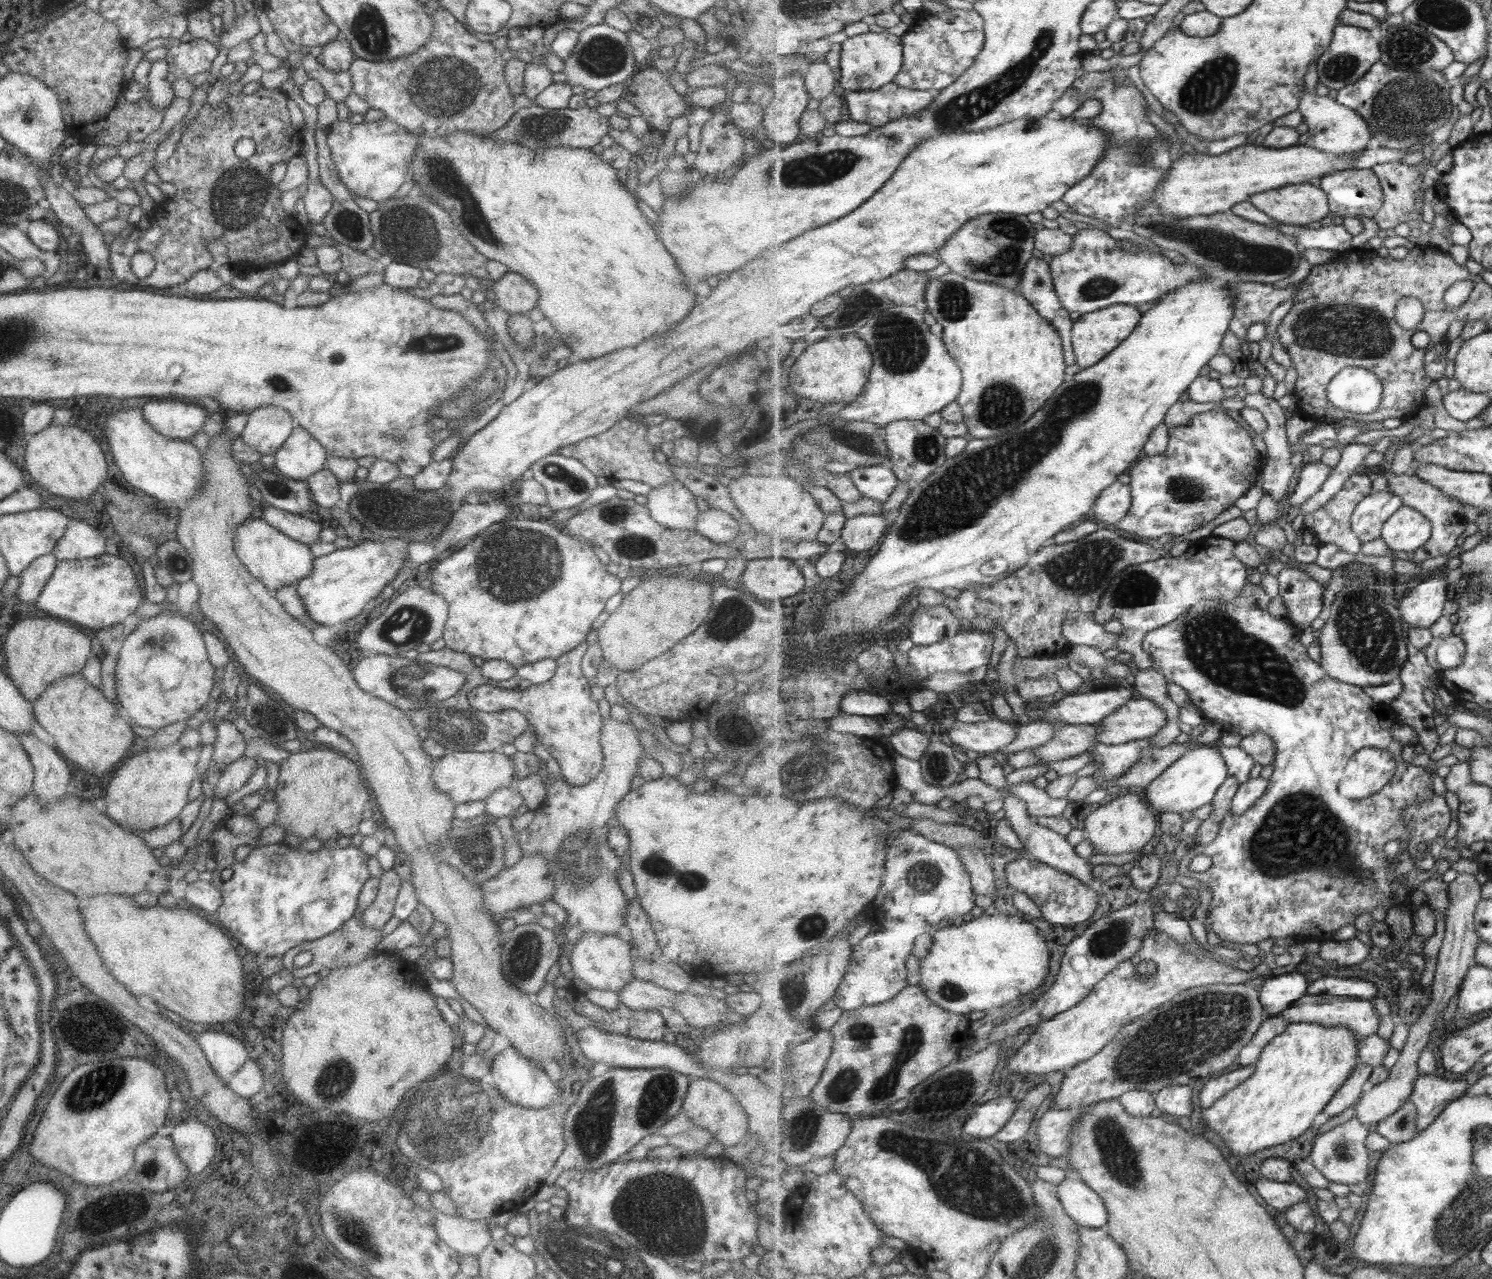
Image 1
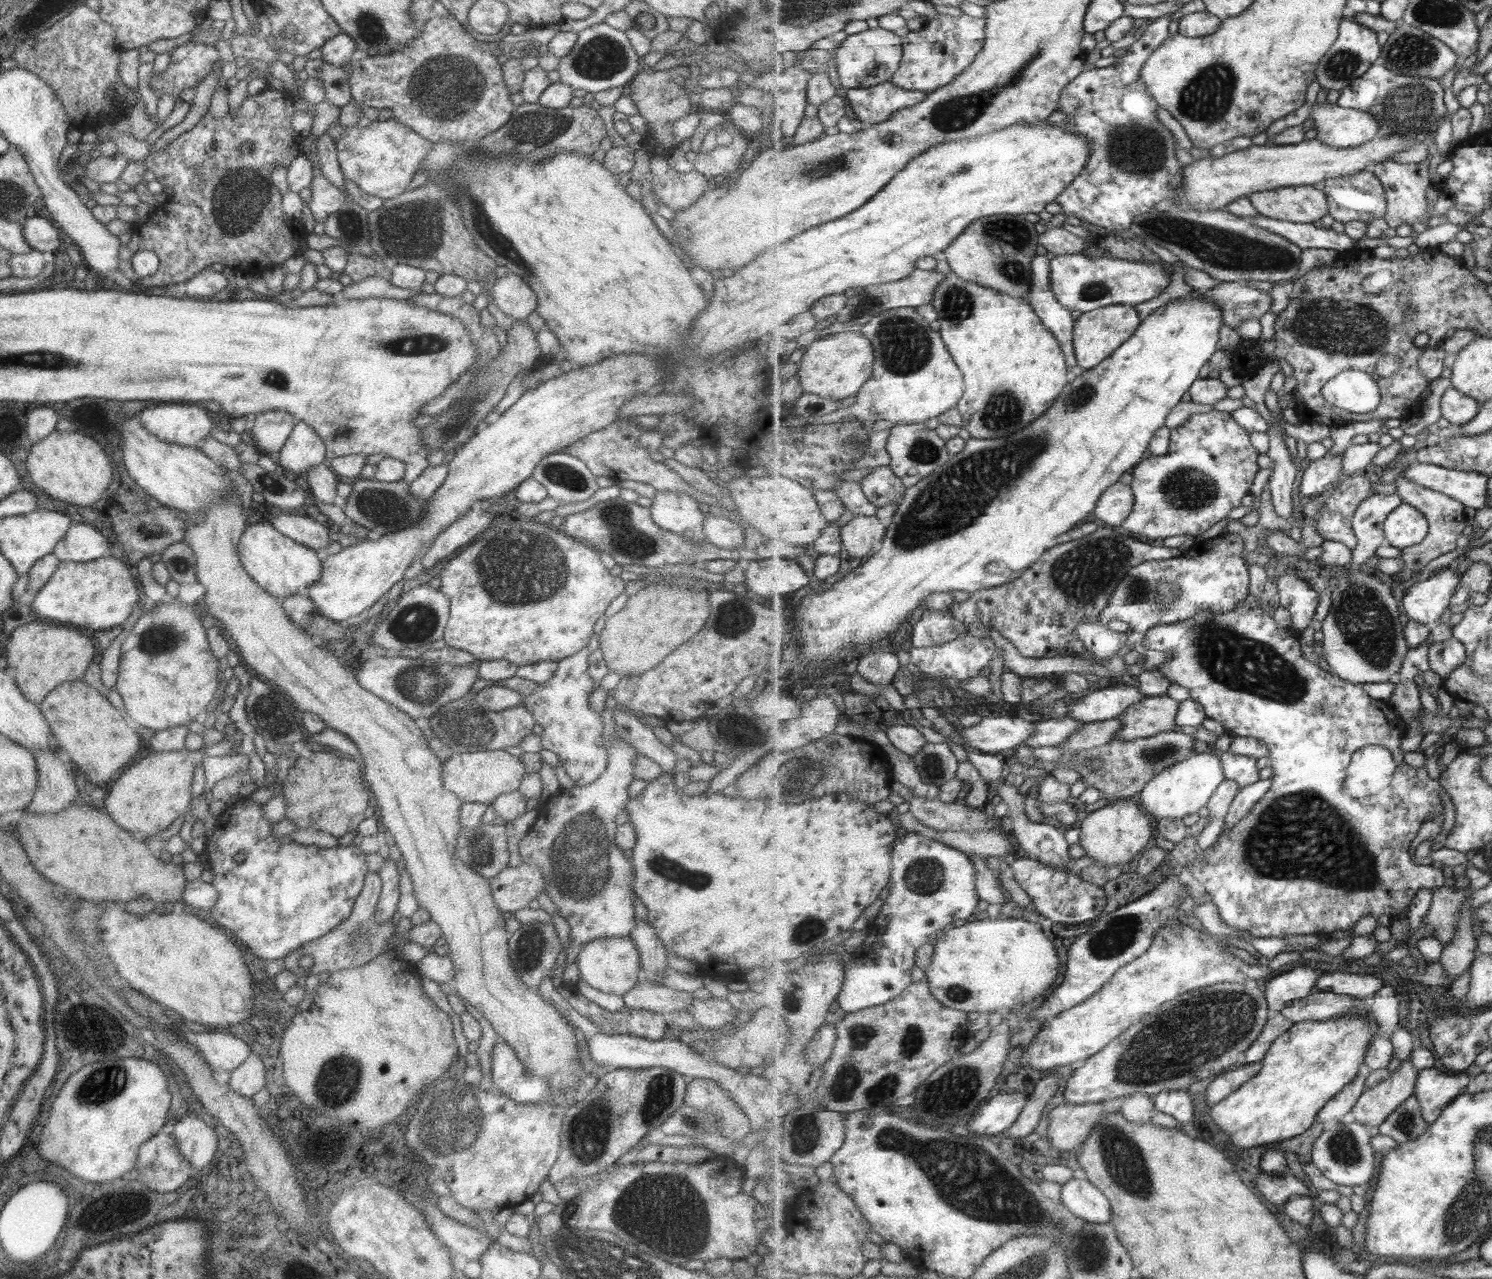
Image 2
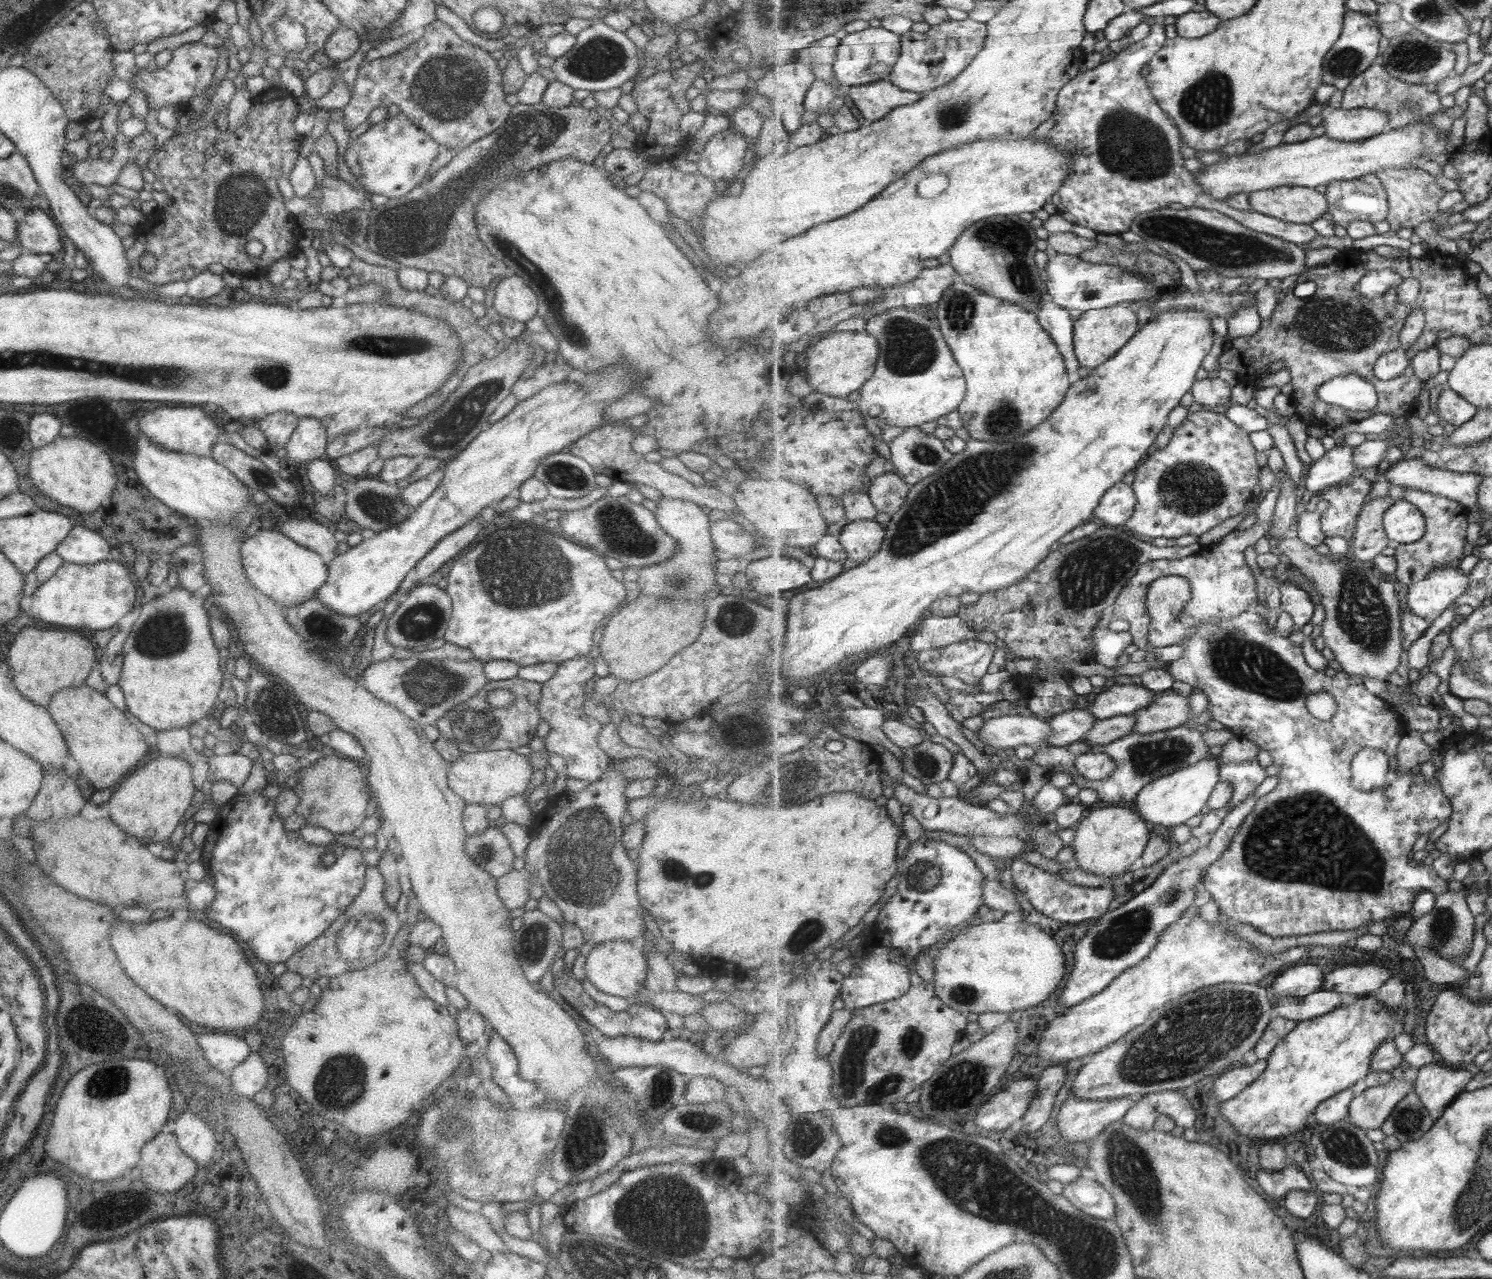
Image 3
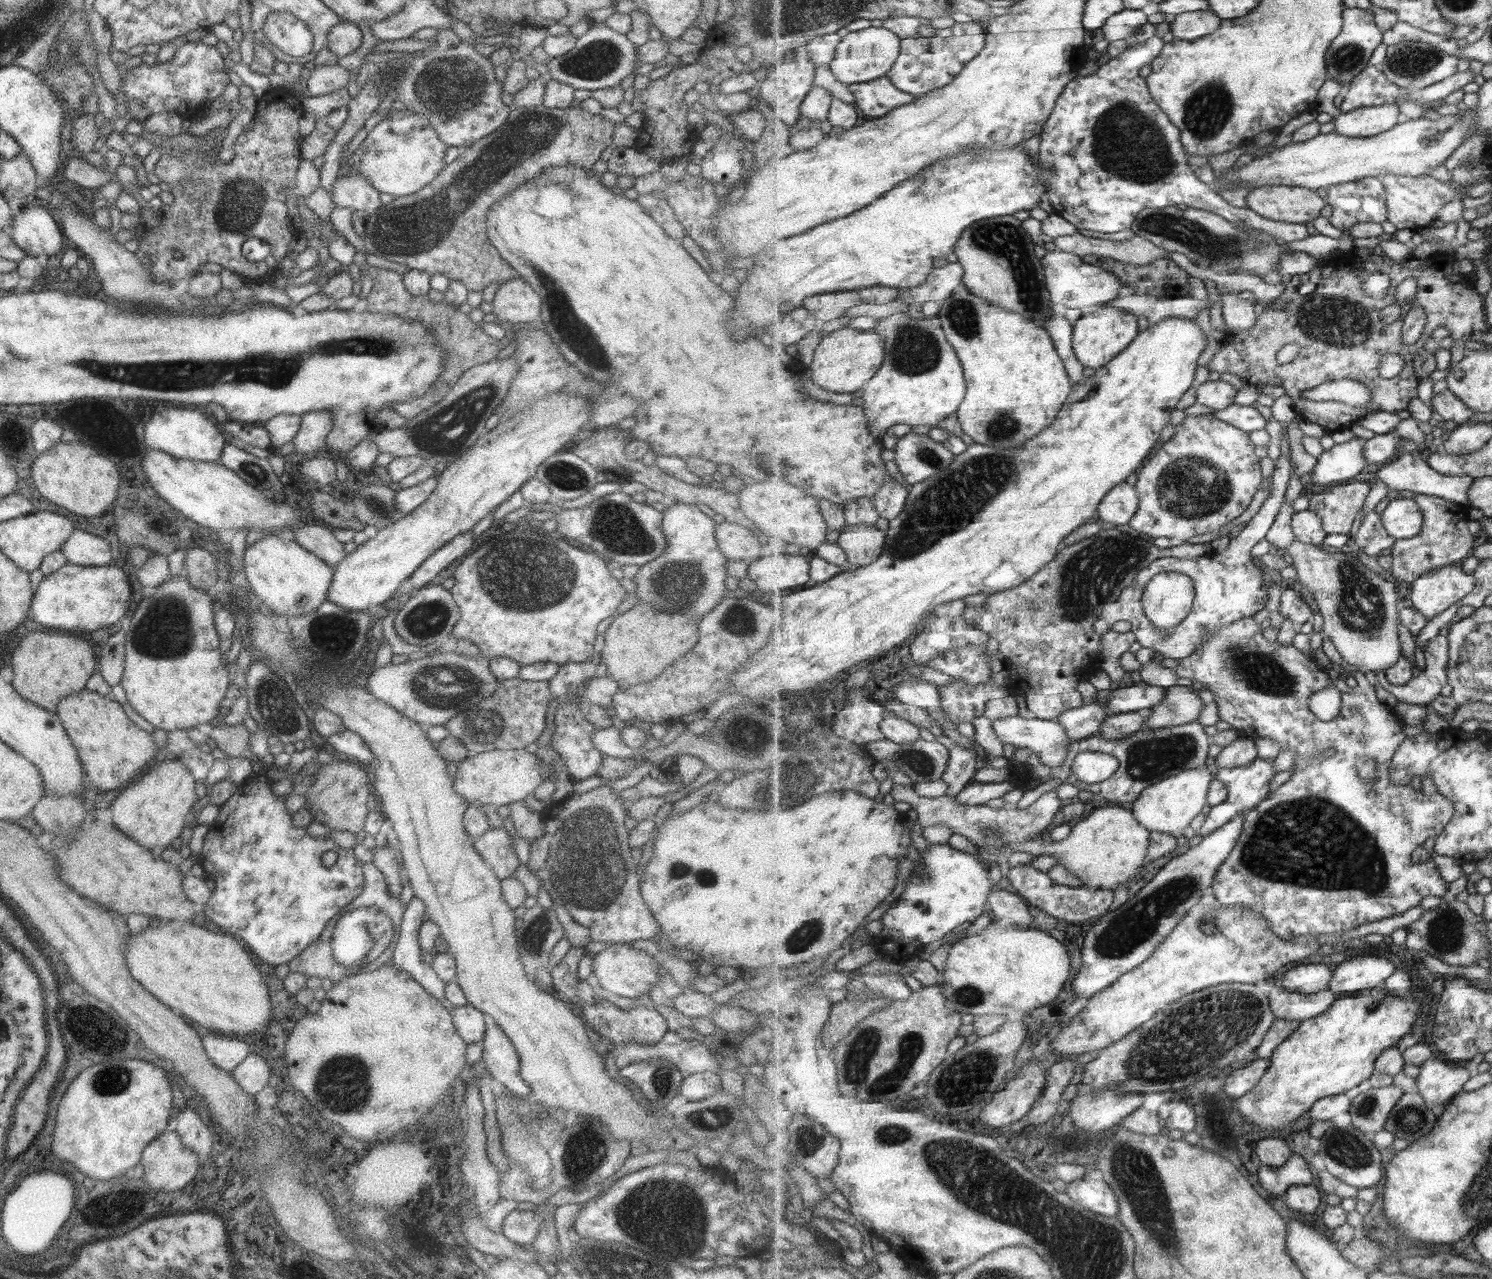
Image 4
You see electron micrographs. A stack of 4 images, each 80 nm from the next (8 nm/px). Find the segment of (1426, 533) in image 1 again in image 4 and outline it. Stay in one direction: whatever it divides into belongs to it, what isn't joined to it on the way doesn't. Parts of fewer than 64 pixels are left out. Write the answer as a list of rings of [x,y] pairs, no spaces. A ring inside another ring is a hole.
[[[1394,498],[1382,512],[1384,527],[1397,540],[1419,536],[1424,527],[1424,512],[1415,499]]]

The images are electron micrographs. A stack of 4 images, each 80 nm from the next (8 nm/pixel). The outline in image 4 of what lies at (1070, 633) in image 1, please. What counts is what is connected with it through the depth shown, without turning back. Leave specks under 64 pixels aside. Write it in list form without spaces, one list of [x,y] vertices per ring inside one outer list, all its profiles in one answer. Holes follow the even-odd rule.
[[[1131,630],[1109,631],[1102,635],[1102,670],[1116,683],[1121,682],[1127,671],[1119,663],[1119,658],[1138,642],[1136,634]]]

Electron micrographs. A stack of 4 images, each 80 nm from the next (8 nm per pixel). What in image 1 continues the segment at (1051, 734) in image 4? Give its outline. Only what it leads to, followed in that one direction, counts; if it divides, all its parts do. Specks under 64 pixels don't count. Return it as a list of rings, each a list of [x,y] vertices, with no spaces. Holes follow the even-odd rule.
[[[995,716],[987,722],[971,724],[956,720],[945,734],[956,749],[993,754],[1015,742],[1020,725],[1018,721],[999,720]]]

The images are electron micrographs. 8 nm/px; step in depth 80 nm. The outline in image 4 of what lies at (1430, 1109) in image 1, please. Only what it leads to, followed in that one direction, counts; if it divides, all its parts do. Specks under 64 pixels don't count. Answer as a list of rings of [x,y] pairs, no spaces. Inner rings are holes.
[[[1431,1057],[1421,1066],[1416,1080],[1416,1091],[1426,1100],[1427,1106],[1438,1116],[1444,1114],[1452,1100],[1464,1091],[1465,1083],[1474,1075],[1472,1066],[1455,1066]]]

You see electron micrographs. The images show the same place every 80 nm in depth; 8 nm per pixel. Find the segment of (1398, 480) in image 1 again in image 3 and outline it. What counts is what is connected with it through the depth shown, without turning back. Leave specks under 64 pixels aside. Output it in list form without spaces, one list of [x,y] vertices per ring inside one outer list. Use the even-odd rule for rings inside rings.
[[[1405,489],[1405,499],[1417,505],[1427,520],[1427,532],[1423,540],[1413,544],[1396,545],[1394,558],[1397,559],[1398,567],[1393,579],[1409,586],[1415,581],[1423,580],[1435,568],[1455,565],[1463,558],[1469,526],[1467,513],[1470,508],[1443,496],[1419,490]]]

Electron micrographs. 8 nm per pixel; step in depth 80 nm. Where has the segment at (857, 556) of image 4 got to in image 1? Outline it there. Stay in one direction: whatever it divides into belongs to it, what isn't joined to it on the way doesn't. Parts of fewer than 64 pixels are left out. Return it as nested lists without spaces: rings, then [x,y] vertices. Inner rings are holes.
[[[855,515],[847,519],[842,530],[843,546],[858,555],[866,556],[885,537],[887,530],[883,515]]]

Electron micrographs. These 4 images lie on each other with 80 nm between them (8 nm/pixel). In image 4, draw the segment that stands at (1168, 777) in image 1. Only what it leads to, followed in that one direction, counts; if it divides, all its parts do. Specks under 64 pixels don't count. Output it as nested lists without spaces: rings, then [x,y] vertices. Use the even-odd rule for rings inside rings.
[[[1207,766],[1177,772],[1175,776],[1146,788],[1140,798],[1132,804],[1133,814],[1145,828],[1151,832],[1164,832],[1171,836],[1183,836],[1191,822],[1203,812],[1208,804],[1208,792],[1213,780],[1213,772]]]

